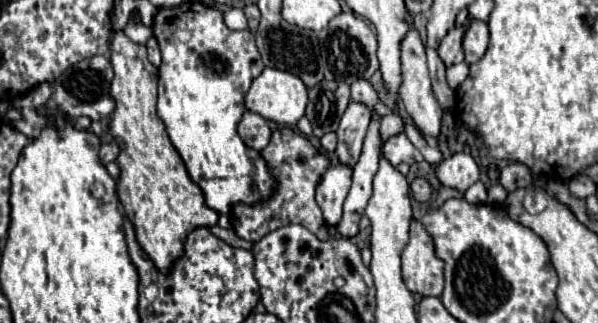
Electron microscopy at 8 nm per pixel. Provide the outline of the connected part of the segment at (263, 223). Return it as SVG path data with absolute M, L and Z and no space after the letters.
M280 127L272 131L272 139L268 147L262 149L262 157L268 161L270 171L278 179L280 189L276 189L276 197L272 197L266 205L262 203L256 207L236 205L232 209L232 229L236 229L236 235L250 243L256 243L278 227L284 227L288 223L298 223L310 229L320 241L328 241L330 239L328 225L322 217L320 207L314 201L314 189L322 173L328 169L328 157L320 153L304 135L300 133L296 135L290 127Z

